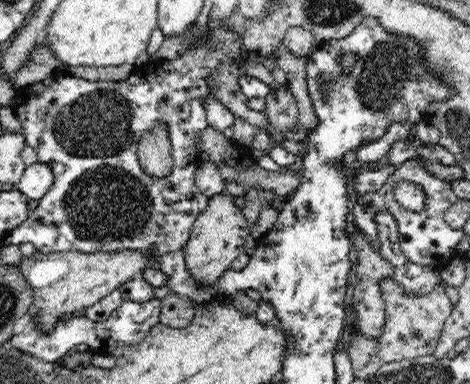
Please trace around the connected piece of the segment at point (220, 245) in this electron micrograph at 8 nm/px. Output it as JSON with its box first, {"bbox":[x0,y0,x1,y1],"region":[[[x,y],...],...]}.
{"bbox":[183,191,251,286],"region":[[[226,191],[214,194],[214,197],[209,199],[205,211],[195,219],[183,249],[186,268],[200,286],[214,286],[215,281],[224,272],[231,271],[231,265],[236,257],[250,247],[251,228],[241,209],[234,204],[234,198]]]}

